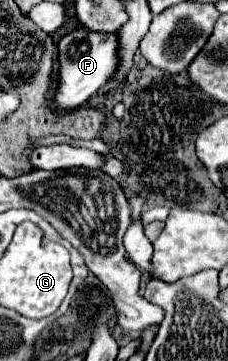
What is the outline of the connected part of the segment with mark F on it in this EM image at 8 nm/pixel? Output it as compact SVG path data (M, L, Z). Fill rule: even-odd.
M73 30L59 42L59 86L55 92L55 106L59 112L79 108L89 100L91 94L95 94L101 86L105 86L119 68L119 36L117 34L103 34L103 32L91 32L91 30Z

